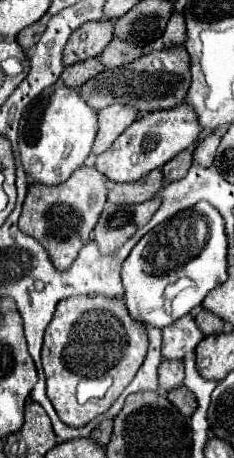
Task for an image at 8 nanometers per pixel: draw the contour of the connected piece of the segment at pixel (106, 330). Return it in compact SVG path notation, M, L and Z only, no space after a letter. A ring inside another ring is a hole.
M80 295L62 299L54 311L50 325L46 327L44 347L42 347L42 367L46 373L46 389L48 399L52 401L58 417L70 427L82 427L94 417L98 417L100 409L82 407L76 401L76 385L78 379L104 375L104 371L120 369L120 377L124 379L124 387L132 381L136 369L140 369L148 351L148 335L146 327L140 321L134 321L126 309L124 299L104 297L104 295ZM108 335L120 335L120 353L118 341Z

